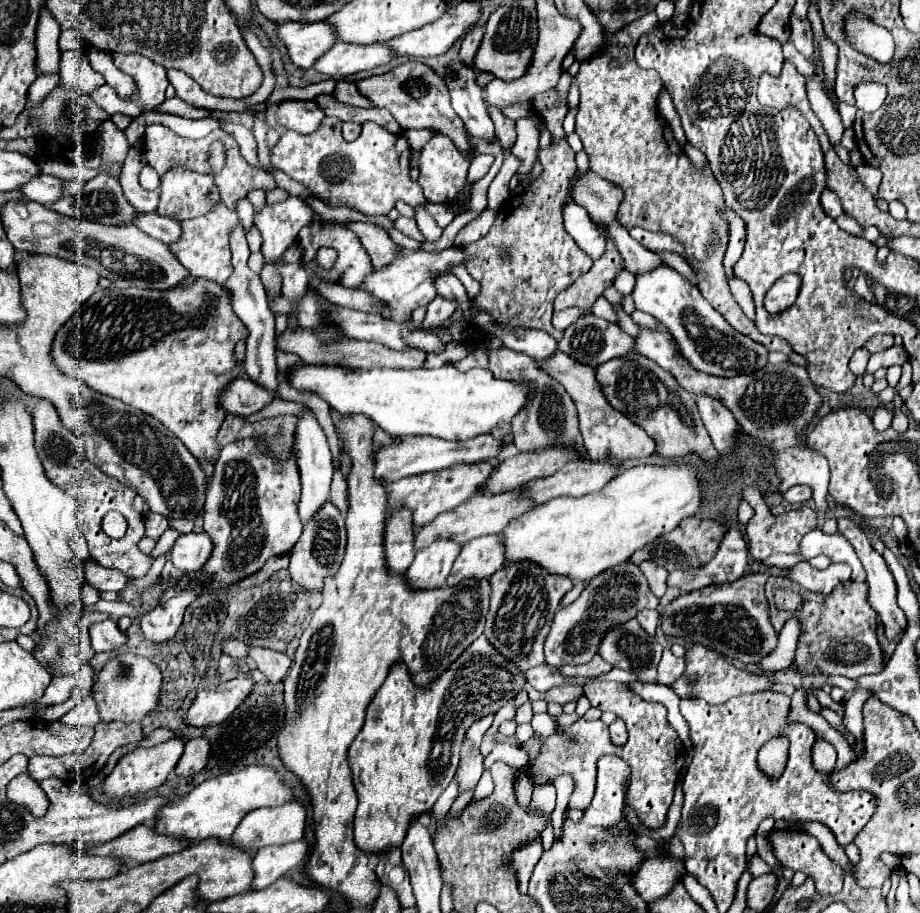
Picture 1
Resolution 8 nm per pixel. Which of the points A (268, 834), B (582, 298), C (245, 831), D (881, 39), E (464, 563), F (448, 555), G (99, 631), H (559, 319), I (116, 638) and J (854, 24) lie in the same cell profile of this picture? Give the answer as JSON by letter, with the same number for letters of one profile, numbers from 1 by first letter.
{"A":1,"B":2,"C":1,"D":3,"E":4,"F":5,"G":6,"H":7,"I":6,"J":3}

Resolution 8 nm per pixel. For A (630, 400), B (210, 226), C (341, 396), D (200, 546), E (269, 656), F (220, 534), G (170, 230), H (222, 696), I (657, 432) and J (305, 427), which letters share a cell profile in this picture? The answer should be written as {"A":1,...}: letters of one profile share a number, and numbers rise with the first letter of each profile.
{"A":1,"B":2,"C":3,"D":4,"E":5,"F":6,"G":7,"H":8,"I":1,"J":9}

